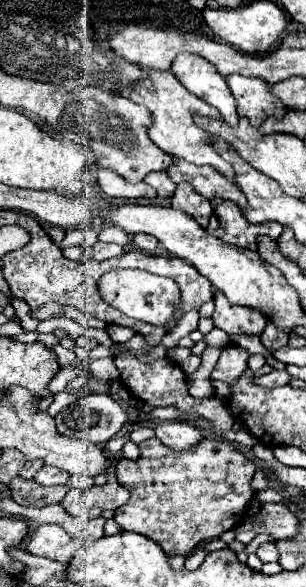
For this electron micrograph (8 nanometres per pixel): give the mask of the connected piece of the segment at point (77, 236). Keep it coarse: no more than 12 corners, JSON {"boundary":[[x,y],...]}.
{"boundary":[[68,229],[59,244],[63,250],[83,243],[82,230]]}

